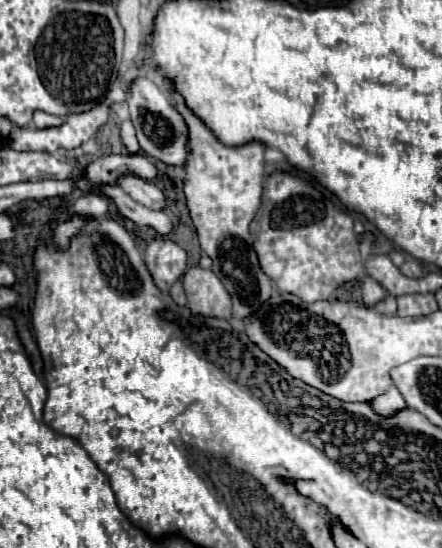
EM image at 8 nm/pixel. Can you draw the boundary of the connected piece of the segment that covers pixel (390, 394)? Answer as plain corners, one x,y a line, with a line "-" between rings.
394,386
388,388
382,396
376,396
376,398
370,402
370,406
374,408
374,412
376,412
378,416
384,416
384,418
394,416
396,412
400,412
400,410
406,408
402,394
400,394

